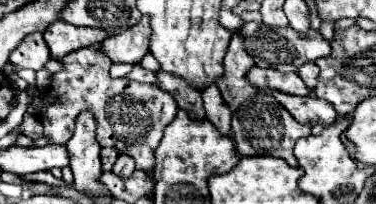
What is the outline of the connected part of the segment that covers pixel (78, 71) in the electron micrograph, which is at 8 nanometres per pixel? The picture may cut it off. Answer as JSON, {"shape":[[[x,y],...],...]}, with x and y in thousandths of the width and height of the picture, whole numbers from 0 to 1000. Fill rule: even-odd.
{"shape":[[[269,211],[199,245],[162,284],[168,333],[136,373],[136,422],[125,471],[146,510],[120,520],[98,578],[114,608],[114,667],[141,706],[173,706],[194,657],[199,578],[237,539],[258,598],[258,696],[269,716],[301,716],[316,745],[348,755],[364,794],[364,824],[402,833],[412,814],[412,725],[434,676],[434,637],[455,608],[471,559],[465,490],[407,412],[343,412],[338,382],[295,382],[290,324],[301,314],[290,279],[269,255]]]}

